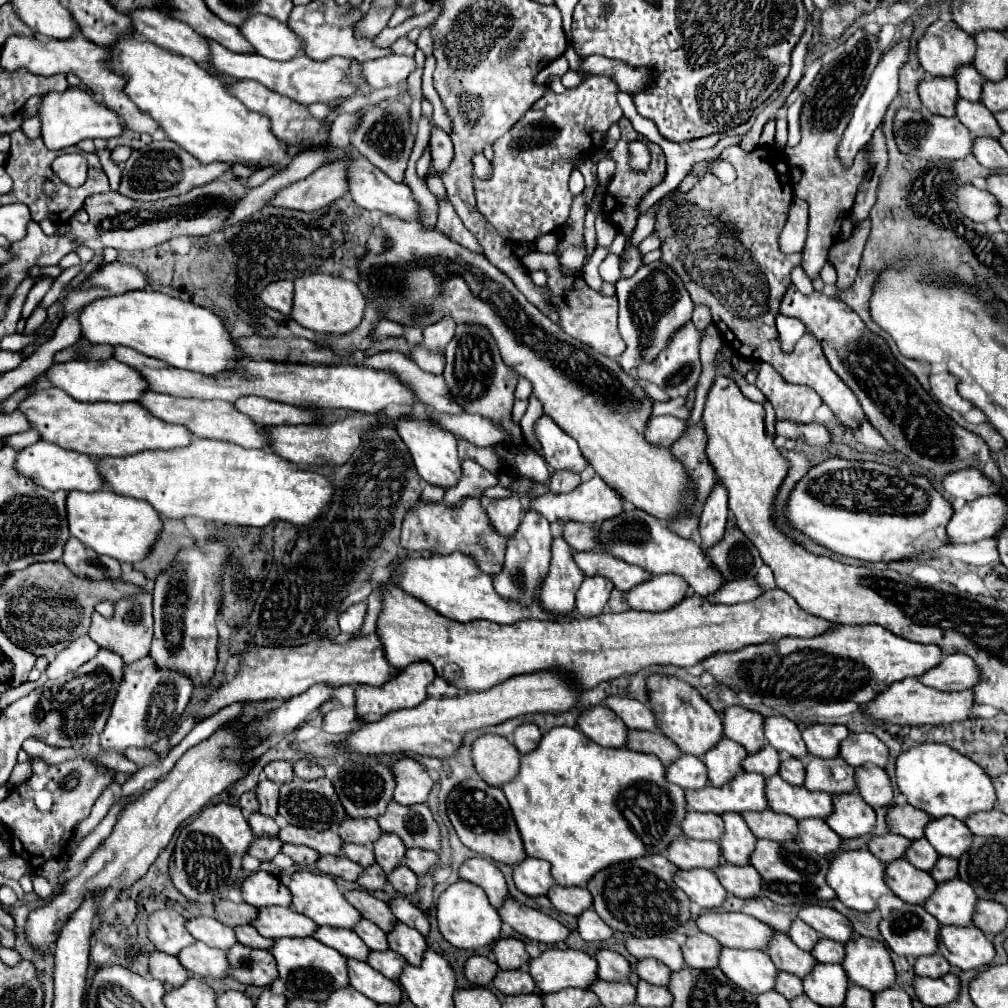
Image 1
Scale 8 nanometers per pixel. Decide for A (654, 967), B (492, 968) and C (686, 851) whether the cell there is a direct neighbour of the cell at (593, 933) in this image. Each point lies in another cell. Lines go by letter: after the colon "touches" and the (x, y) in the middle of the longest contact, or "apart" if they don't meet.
A: apart
B: apart
C: apart

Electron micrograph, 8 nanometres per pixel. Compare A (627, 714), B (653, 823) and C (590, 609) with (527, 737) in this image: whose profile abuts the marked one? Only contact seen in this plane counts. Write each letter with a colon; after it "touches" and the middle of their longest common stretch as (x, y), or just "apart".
A: apart
B: touches (536, 747)
C: apart

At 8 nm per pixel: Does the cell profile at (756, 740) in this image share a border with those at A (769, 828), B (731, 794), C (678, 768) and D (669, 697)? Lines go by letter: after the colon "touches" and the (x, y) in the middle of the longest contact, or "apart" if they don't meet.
A: apart
B: apart
C: apart
D: touches (722, 724)

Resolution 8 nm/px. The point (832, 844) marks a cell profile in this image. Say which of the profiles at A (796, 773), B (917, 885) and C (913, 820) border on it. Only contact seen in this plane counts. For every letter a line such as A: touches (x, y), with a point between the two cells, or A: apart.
A: apart
B: apart
C: apart

